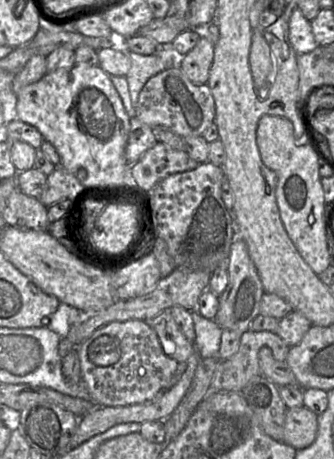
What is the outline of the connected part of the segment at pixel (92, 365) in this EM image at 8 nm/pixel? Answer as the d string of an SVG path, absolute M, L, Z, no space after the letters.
M143 320L110 322L75 346L84 384L91 401L101 407L118 407L152 399L172 381L178 362L167 356L155 330Z

